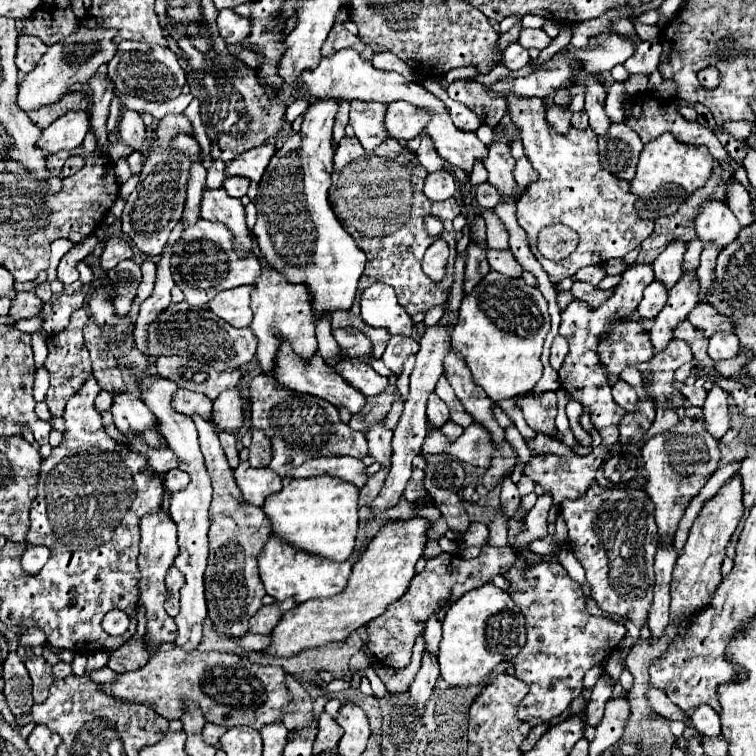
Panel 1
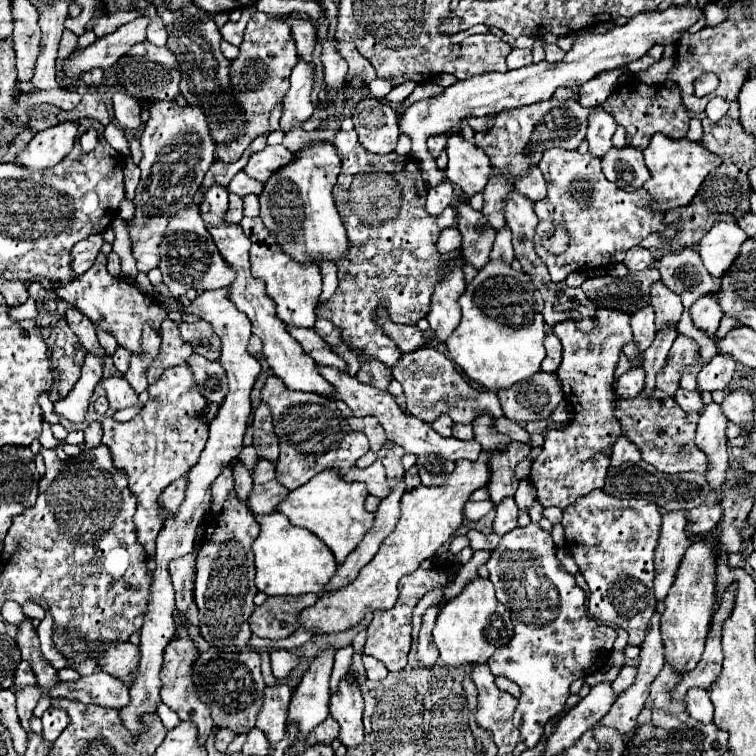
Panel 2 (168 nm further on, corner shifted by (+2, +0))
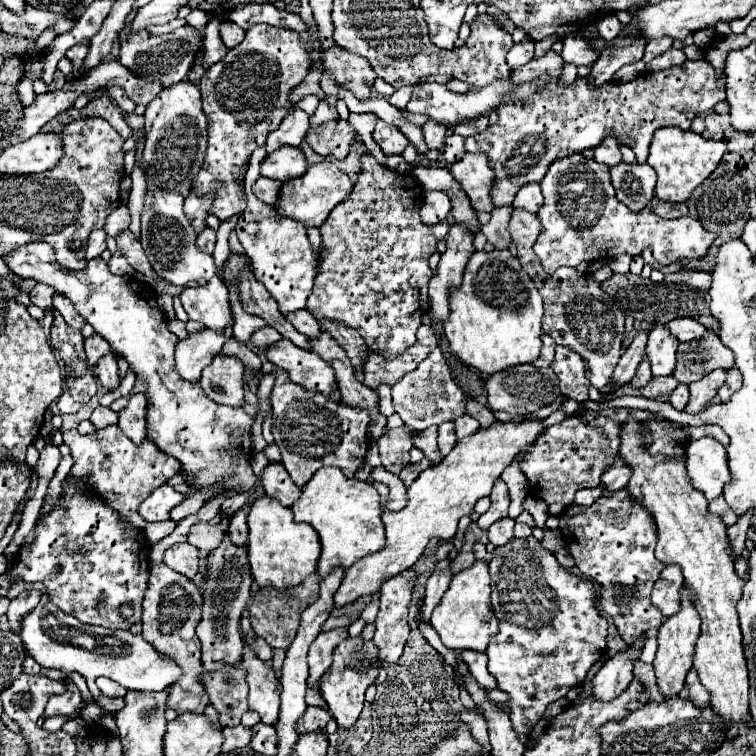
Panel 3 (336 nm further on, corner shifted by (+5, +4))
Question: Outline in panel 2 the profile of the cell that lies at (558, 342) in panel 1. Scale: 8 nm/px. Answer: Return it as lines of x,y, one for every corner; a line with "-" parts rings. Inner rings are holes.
547,335
545,349
547,349
547,357
545,357
541,369
553,373
561,363
561,343
559,343
559,339
555,335

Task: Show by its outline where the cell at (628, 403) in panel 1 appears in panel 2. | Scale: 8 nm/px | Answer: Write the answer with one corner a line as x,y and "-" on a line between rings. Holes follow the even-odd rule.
631,369
615,381
615,393
621,397
635,397
645,387
645,371

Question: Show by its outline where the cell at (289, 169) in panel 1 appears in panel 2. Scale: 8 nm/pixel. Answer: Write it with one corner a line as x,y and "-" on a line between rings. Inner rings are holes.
331,143
303,147
295,161
273,173
259,195
265,227
277,237
277,243
297,261
329,259
337,263
349,249
349,239
333,201
333,187
341,169
341,159

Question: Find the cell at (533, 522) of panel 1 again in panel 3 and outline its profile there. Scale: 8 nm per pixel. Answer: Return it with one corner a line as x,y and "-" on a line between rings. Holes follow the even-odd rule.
512,539
510,543
496,547
488,559
490,577
492,577
492,607
500,619
498,635
488,643
488,671
498,681
498,689
510,695
510,721
514,731
520,737
530,735
532,727
544,715
546,707
560,697
566,697
570,687
576,687
584,681
588,669
602,657
606,649
608,623
600,617
594,607
596,589
588,579
572,575
564,569
556,557
546,551
538,539

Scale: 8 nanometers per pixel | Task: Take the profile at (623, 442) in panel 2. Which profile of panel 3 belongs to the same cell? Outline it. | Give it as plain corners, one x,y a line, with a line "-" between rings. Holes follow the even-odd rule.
618,455
614,465
610,469
606,469
606,473
602,475
602,483
606,487
604,493
612,493
618,489
624,489
628,485
630,479
630,465
624,463
624,459

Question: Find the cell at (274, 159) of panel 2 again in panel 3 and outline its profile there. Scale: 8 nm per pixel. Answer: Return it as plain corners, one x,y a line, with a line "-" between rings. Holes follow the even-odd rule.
282,147
276,149
274,153
266,155
266,159
260,163
260,175
286,181
292,177
300,177
302,171
306,171
306,159
304,153
298,147

